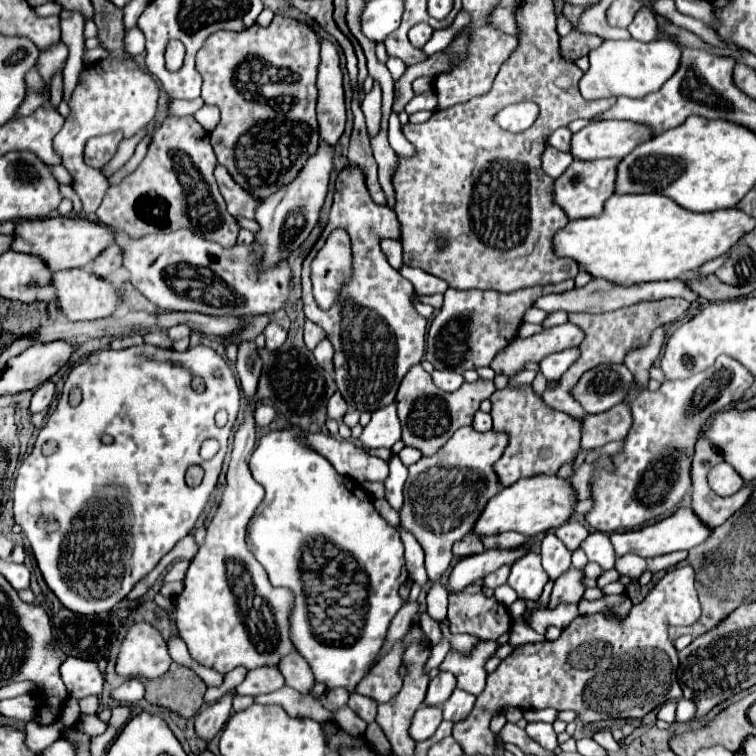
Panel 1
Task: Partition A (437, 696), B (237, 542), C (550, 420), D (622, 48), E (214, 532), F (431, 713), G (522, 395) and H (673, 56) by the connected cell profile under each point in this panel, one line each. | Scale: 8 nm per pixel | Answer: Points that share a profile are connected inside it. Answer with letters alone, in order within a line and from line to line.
A
B E
C G
D H
F

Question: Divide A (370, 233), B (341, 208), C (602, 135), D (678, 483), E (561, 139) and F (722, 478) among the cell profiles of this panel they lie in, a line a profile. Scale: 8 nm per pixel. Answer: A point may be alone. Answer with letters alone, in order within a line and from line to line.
A B
C
D
E
F

